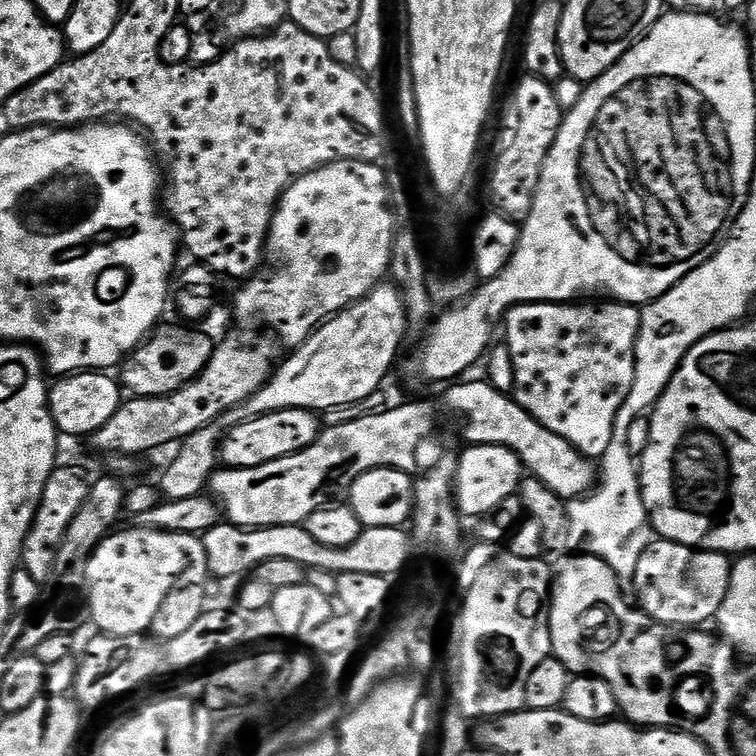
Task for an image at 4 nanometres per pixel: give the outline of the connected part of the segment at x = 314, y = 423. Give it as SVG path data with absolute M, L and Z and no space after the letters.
M301 408L278 410L254 417L244 424L234 425L224 436L219 446L219 459L229 468L253 468L262 466L271 460L286 458L295 452L308 448L320 436L322 420L315 412L307 412Z

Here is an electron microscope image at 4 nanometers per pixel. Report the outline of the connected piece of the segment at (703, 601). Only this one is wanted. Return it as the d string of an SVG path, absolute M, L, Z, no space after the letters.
M653 539L648 549L638 558L638 566L634 570L630 581L630 587L636 591L635 603L640 611L650 618L654 618L663 624L673 624L675 628L696 628L715 617L716 612L722 606L726 598L726 590L730 586L730 574L733 561L722 552L705 552L703 548L691 548L678 542Z

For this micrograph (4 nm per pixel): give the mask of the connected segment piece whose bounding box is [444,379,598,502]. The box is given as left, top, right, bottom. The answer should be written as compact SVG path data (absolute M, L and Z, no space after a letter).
M487 379L456 382L449 388L452 389L445 394L444 404L464 419L465 445L509 448L518 457L527 475L550 486L550 490L554 490L554 494L558 494L565 502L592 491L598 479L597 465L577 448L570 446L566 438L558 438L558 434L546 430L546 426L542 426L529 412L522 410L522 406L518 406L518 402L509 393L499 392Z

